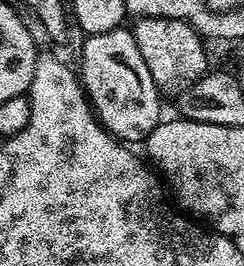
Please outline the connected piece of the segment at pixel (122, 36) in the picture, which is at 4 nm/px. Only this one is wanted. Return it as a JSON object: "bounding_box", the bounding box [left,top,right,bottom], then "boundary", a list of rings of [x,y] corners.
{"bounding_box":[79,28,163,144],"boundary":[[[118,28],[88,35],[79,57],[79,79],[97,121],[118,140],[129,144],[145,140],[162,121],[163,98],[155,80],[151,80],[151,72],[147,72],[147,60],[139,53],[132,29]]]}

